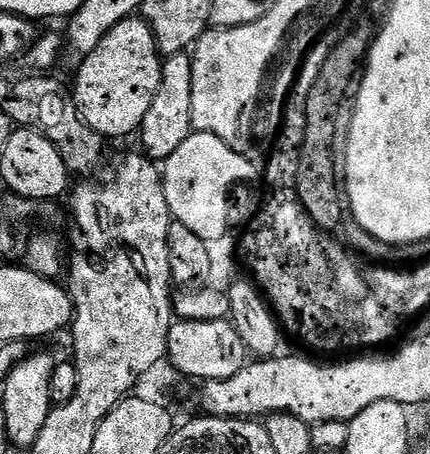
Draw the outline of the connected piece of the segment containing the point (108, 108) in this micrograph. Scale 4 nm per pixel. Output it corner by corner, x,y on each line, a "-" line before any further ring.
130,17
119,21
76,68
77,80
73,87
71,83
71,94
82,121
109,141
132,131
140,132
143,117
147,117
147,109
151,109
151,101
159,93
162,62
153,31
144,19

